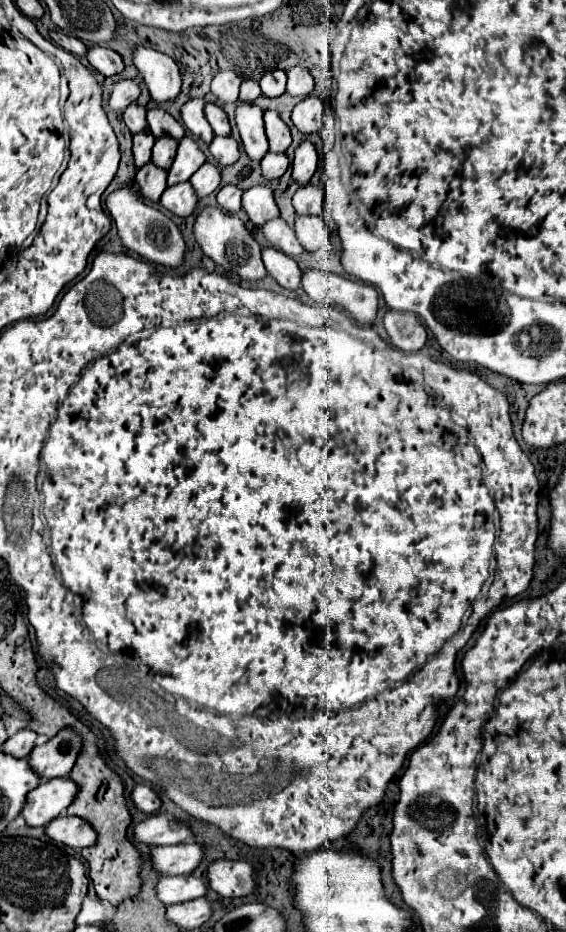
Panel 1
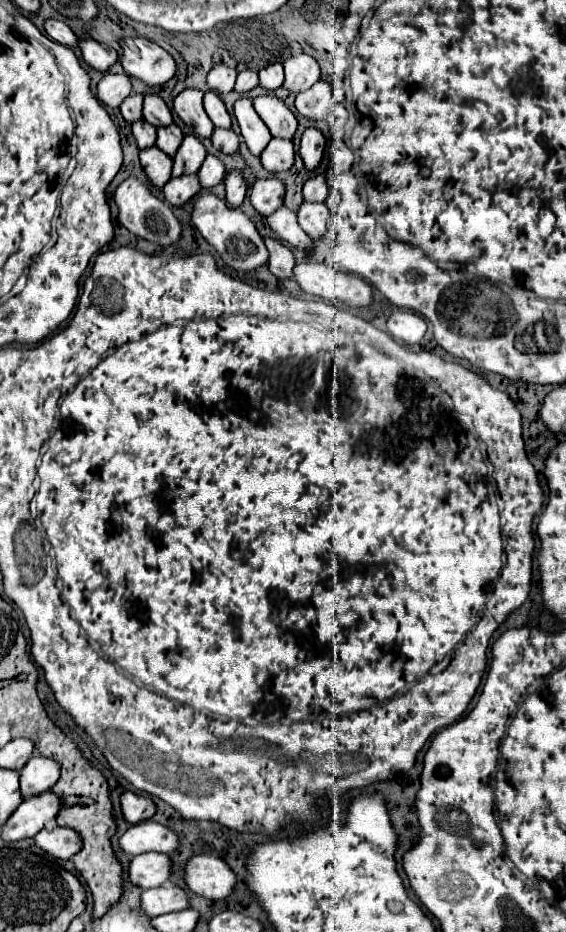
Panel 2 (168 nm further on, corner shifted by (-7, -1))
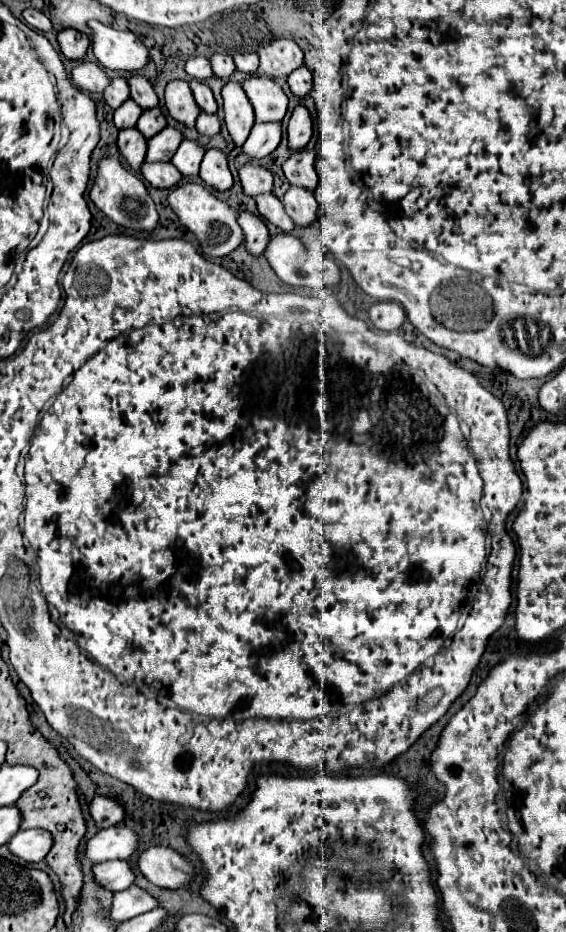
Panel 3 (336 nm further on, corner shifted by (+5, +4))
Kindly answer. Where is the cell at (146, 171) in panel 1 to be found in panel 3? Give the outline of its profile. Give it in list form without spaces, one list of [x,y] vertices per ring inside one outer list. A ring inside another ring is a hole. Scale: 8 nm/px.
[[[121,129],[117,147],[129,167],[133,171],[139,171],[139,165],[145,161],[145,137],[137,129]]]

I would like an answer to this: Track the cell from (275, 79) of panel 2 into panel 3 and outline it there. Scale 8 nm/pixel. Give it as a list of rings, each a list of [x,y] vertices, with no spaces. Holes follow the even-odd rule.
[[[235,53],[233,61],[235,61],[237,69],[243,71],[243,73],[255,73],[257,67],[259,67],[257,53]]]

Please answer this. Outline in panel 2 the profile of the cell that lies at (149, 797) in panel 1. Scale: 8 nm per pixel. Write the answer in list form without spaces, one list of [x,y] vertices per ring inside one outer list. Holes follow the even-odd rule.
[[[123,792],[121,808],[123,808],[123,816],[129,824],[139,824],[143,820],[149,820],[157,810],[157,806],[153,804],[151,798],[135,794],[135,792]]]

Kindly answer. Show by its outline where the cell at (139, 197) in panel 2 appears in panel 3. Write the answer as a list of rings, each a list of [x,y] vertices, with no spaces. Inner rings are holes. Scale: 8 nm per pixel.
[[[103,157],[97,163],[97,177],[89,191],[89,199],[97,205],[99,211],[103,211],[117,225],[131,227],[131,229],[143,229],[143,231],[151,231],[157,225],[159,217],[157,217],[155,203],[147,191],[147,187],[143,185],[143,181],[139,177],[135,177],[131,171],[127,171],[119,163],[117,157]]]

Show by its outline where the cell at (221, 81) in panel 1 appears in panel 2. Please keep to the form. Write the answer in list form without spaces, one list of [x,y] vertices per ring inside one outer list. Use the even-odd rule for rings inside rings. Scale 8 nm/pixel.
[[[215,66],[207,76],[209,88],[219,94],[229,94],[235,88],[235,80],[237,80],[237,70],[227,66]]]

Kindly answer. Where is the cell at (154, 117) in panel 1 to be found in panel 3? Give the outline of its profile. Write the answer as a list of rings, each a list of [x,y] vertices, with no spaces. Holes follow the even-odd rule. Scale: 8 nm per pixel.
[[[133,75],[127,79],[129,83],[129,97],[141,107],[141,109],[151,109],[157,107],[157,95],[149,83],[147,77],[143,75]]]

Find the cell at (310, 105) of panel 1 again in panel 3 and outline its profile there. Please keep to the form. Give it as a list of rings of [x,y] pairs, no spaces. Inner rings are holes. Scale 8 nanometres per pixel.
[[[301,65],[297,71],[293,71],[289,77],[289,87],[297,97],[305,97],[309,95],[309,91],[313,89],[313,75],[309,69],[305,69],[305,65]]]

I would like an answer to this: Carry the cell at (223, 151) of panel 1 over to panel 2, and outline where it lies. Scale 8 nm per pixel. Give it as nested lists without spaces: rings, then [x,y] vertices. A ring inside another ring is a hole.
[[[215,128],[213,136],[211,136],[213,146],[223,152],[223,154],[237,154],[239,152],[239,136],[233,130],[223,130],[223,128]]]

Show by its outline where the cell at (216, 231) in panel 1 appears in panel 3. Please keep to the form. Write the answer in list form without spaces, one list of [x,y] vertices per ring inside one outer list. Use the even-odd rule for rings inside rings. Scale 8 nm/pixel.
[[[183,183],[183,185],[173,187],[167,201],[169,201],[169,207],[173,209],[173,213],[179,217],[179,221],[199,239],[201,251],[205,255],[225,257],[243,243],[243,231],[237,223],[237,217],[235,217],[233,209],[227,203],[219,201],[201,183]],[[197,207],[201,207],[201,209],[197,209]]]

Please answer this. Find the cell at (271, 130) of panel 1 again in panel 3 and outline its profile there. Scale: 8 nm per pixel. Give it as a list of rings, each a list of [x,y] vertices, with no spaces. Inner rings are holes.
[[[251,75],[241,85],[255,109],[257,121],[261,121],[261,123],[281,121],[285,117],[287,95],[273,79],[263,77],[263,75]]]

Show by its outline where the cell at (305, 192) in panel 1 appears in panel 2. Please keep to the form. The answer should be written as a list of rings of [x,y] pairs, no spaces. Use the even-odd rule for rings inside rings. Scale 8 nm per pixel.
[[[319,174],[305,182],[303,186],[305,202],[325,202],[327,200],[327,180],[325,174]]]

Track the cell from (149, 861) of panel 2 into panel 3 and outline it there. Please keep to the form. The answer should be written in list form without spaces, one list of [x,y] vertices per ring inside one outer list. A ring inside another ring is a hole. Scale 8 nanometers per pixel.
[[[127,861],[97,863],[97,865],[93,865],[91,871],[93,871],[93,877],[95,877],[97,885],[101,885],[101,887],[113,891],[113,893],[131,887],[133,879],[135,879]]]

